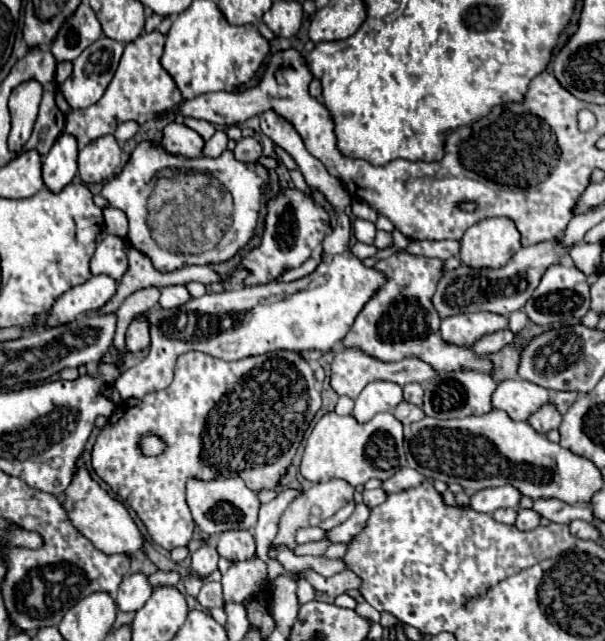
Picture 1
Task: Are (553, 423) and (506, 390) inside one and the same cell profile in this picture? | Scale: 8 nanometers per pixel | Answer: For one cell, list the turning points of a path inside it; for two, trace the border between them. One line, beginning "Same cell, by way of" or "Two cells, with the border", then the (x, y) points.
Two cells, with the border (528, 421), (529, 417), (531, 417), (533, 413), (536, 413), (539, 409), (541, 409), (541, 407), (543, 407), (543, 405), (546, 405), (550, 402)

